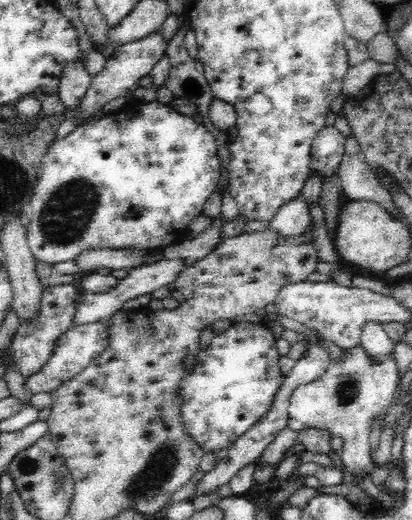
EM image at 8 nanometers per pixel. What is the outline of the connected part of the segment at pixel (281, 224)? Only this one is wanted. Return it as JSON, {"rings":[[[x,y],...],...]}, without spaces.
{"rings":[[[300,194],[276,211],[269,220],[269,228],[280,233],[284,239],[296,239],[308,230],[311,222],[309,206]]]}

